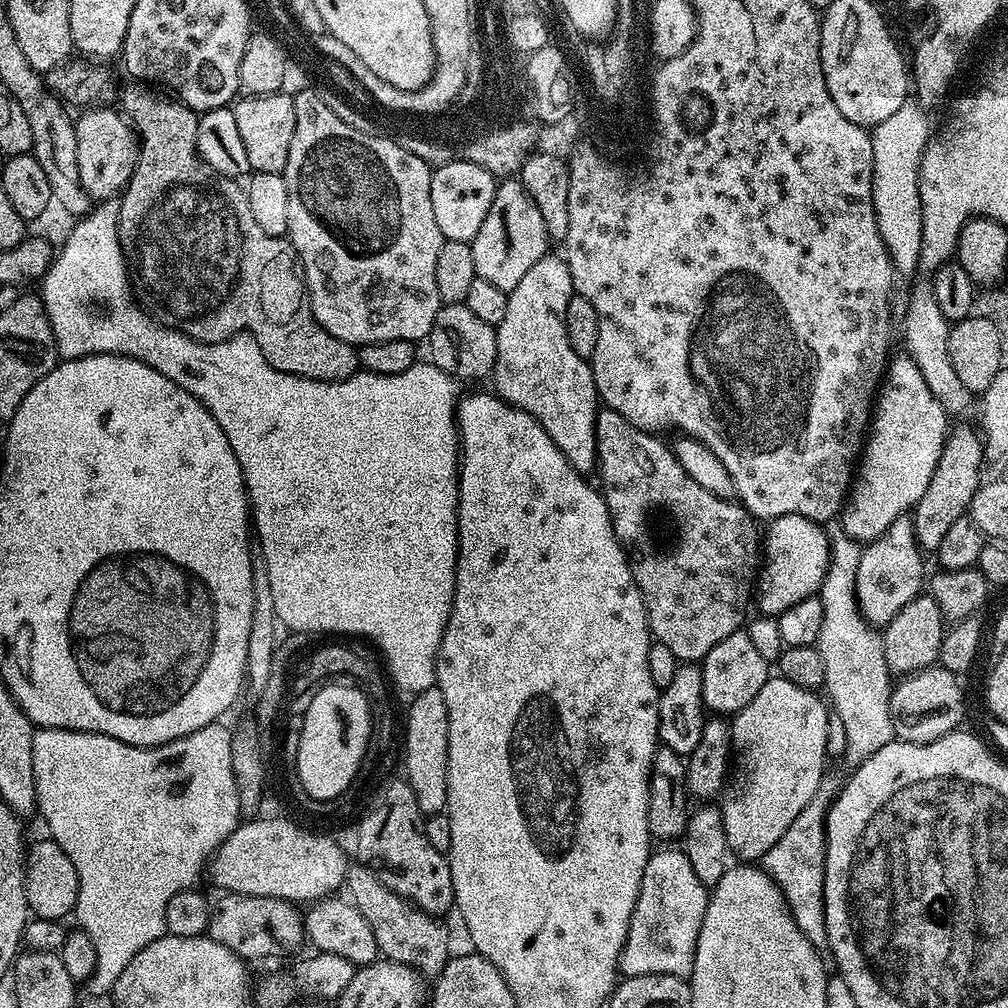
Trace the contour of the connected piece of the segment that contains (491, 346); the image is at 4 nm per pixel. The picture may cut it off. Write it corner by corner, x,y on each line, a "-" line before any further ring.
444,304
434,318
434,326
426,337
431,363
449,372
457,381
480,380
491,377
498,354
495,327
476,315
465,304

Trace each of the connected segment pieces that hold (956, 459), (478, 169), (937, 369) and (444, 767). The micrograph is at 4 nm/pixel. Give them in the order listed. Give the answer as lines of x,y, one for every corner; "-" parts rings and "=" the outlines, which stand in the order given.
953,427
949,431
938,458
938,466
934,466
930,486
926,486
926,494
922,494
916,503
912,525
916,531
916,540
925,553
935,553
936,548
942,544
942,538
946,538
946,530
950,530
954,522
965,519
972,507
974,494
980,489
980,467
986,464
986,457
981,433
975,427
972,428
=
465,158
451,160
441,163
441,168
437,167
432,173
430,206
434,206
434,219
438,221
438,230
445,240
471,242
486,219
490,202
494,202
498,180
482,165
=
927,279
918,281
908,296
908,305
904,308
904,344
908,347
905,349
944,411
955,416
965,412
974,396
962,385
958,374
954,374
954,366
950,366
949,327
950,321
942,314
942,310
938,310
938,298
934,298
931,283
=
435,686
415,693
408,708
408,729
404,732
404,768
408,785
414,790
414,798
420,811
425,814
440,814
448,806
448,719
446,698

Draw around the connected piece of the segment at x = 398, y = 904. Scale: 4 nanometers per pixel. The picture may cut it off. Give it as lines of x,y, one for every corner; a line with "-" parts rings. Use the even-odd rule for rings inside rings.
367,866
349,867
347,888
351,903
356,905
362,918
370,922
370,930
374,930
374,942
378,942
378,950
383,959
415,968
424,978
440,975
440,971
448,964
450,951
448,952
448,932
440,925
441,921
437,917
394,894
394,890
387,888
380,877

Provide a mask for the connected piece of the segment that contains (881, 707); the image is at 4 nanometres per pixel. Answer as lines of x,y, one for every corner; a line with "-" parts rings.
840,538
831,545
828,572
818,595
824,613
818,647
826,665
824,688
828,692
831,711
842,720
846,730
846,746
842,755
848,766
861,764
866,757
893,743
890,702
893,685
886,666
881,633
864,619
856,601
856,571
862,548
857,541

